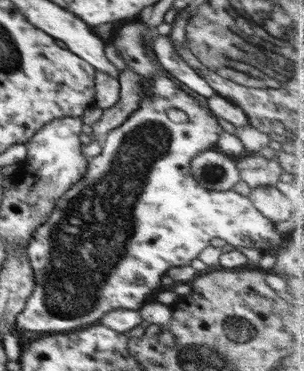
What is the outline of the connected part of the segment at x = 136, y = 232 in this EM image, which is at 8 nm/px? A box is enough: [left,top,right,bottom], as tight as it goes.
[16,24,288,332]

